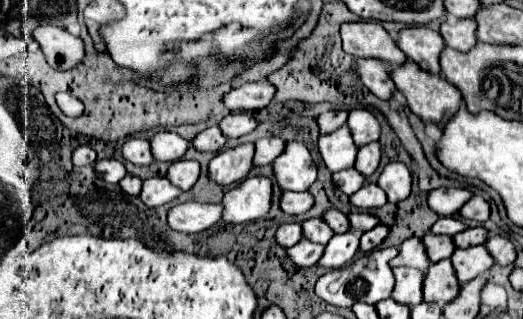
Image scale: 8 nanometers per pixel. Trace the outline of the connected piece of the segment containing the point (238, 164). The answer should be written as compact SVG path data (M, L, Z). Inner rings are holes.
M241 144L217 154L209 162L209 178L223 186L245 180L253 168L253 148L255 144Z

